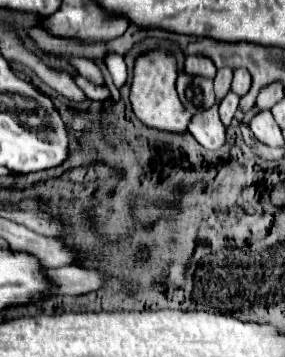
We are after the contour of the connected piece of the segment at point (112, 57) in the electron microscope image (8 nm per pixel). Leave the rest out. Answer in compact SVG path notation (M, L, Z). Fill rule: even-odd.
M108 54L106 66L108 66L108 72L110 72L112 80L114 80L114 86L116 86L116 88L122 88L122 86L126 84L126 78L128 78L124 58L118 56L118 54Z

